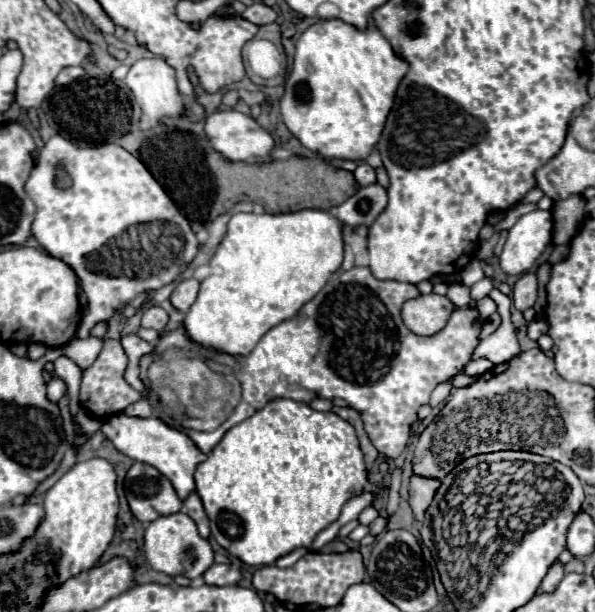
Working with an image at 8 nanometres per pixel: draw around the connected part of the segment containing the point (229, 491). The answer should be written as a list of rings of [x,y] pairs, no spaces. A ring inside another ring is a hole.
[[[288,398],[270,400],[254,416],[230,428],[220,444],[196,468],[196,492],[202,498],[216,542],[250,566],[274,564],[298,546],[308,548],[314,536],[338,520],[344,504],[368,490],[368,468],[352,424],[334,412],[316,412]]]

